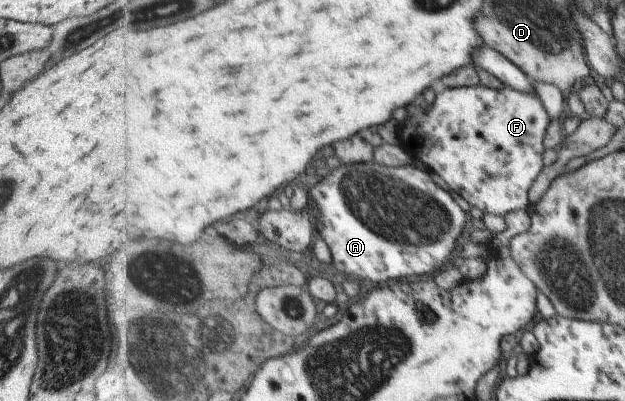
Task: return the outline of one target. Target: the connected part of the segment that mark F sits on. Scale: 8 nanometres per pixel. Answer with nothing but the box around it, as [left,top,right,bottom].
[400,86,553,217]

